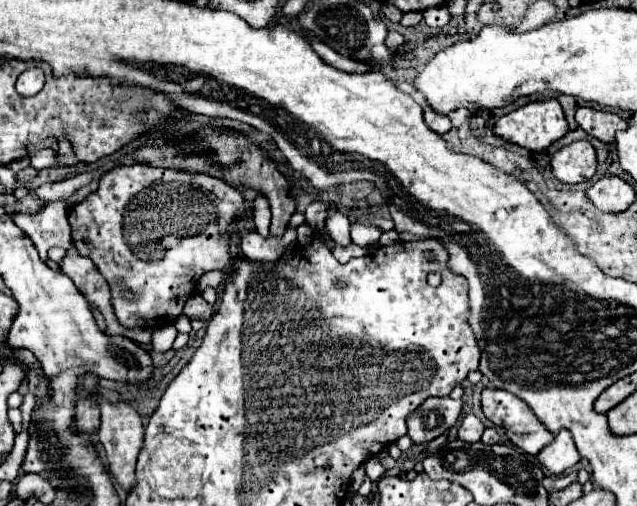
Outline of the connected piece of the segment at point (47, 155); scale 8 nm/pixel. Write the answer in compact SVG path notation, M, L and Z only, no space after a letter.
M45 148L45 150L37 150L35 154L31 154L29 160L31 160L31 166L33 166L35 170L43 170L43 168L51 168L57 158L55 158L53 150Z

